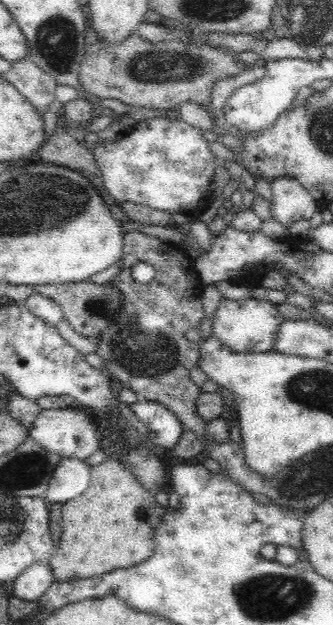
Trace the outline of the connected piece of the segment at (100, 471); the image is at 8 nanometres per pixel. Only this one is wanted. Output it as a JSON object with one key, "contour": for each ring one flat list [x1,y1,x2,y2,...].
{"contour":[[106,459,102,463,90,466,90,487,80,495,62,505,62,535,60,543,54,549,54,555,50,557,52,578,54,582,66,580,83,580,86,577,102,575,118,567,132,567,142,561,146,561,154,553,154,529,162,521,169,508,160,507,154,499,154,493,144,489,138,478,118,460]]}

